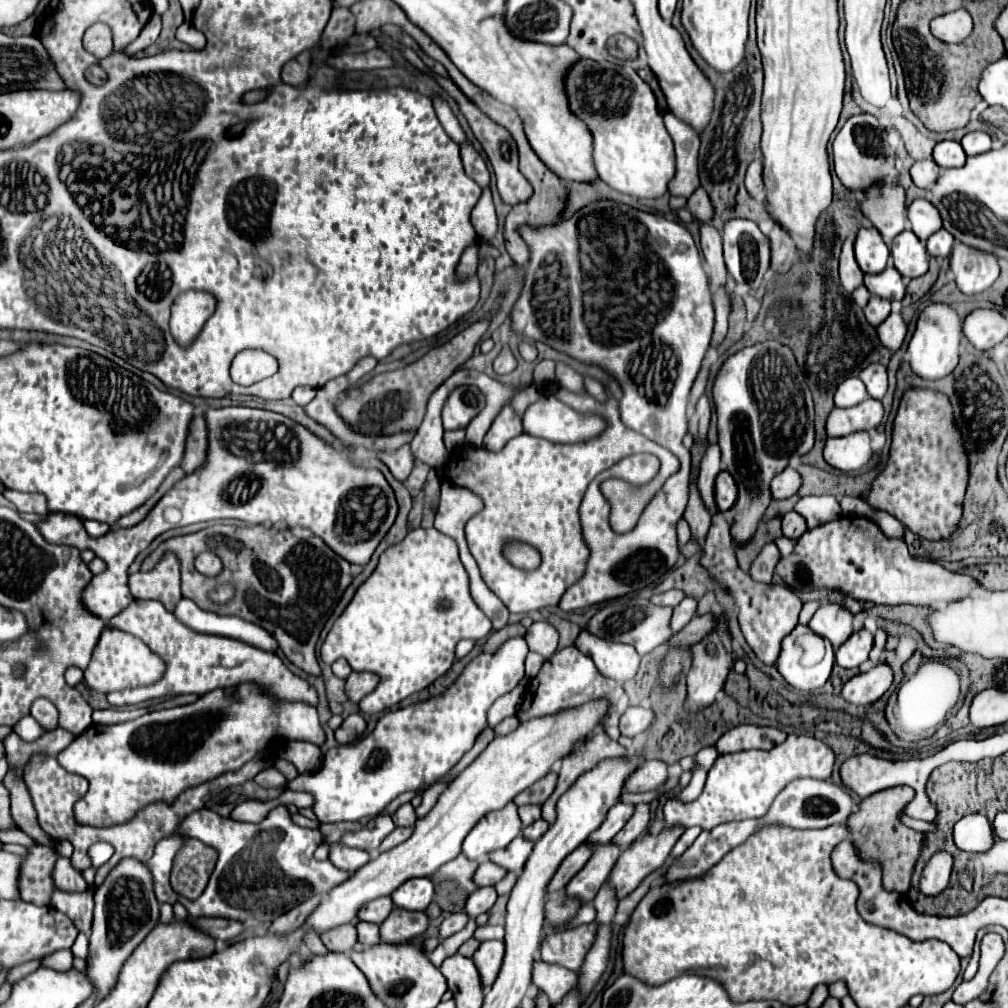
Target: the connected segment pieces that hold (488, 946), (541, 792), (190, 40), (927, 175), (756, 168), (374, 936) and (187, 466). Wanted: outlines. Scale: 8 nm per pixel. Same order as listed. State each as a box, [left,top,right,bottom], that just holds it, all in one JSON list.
[[473,941,505,989],[515,771,557,805],[177,23,205,49],[911,161,939,187],[745,159,765,197],[357,923,379,945],[181,415,207,473]]

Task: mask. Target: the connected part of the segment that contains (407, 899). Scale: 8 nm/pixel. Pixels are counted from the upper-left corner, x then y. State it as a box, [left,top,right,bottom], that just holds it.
[391,877,433,911]

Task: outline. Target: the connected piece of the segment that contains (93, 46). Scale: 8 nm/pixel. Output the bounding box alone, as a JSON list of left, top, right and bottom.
[83,23,113,57]

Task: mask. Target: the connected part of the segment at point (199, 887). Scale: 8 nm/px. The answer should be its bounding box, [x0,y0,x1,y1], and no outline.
[170,839,217,899]

